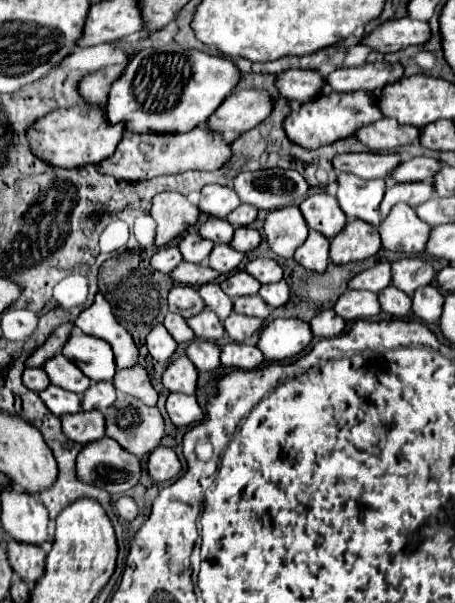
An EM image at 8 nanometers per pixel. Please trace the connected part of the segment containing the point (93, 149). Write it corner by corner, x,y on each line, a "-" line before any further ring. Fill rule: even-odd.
76,104
72,108
60,108
54,112
48,112
46,116
38,118
34,124
26,130
28,144
32,148
32,154
52,166
58,168
76,168
76,166
88,166
88,164
100,164
100,160
106,160
116,150
116,144
122,140
120,128
114,128
104,120
102,108
92,108
90,104

